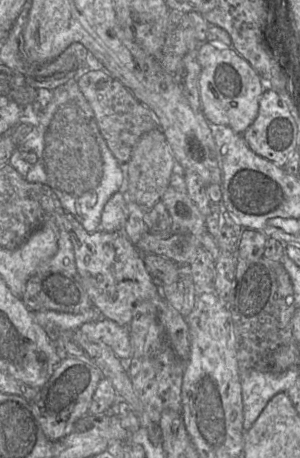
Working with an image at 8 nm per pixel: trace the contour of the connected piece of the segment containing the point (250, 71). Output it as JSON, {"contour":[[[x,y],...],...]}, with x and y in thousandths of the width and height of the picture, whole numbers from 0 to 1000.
{"contour":[[[690,87],[663,98],[657,129],[670,142],[663,194],[677,249],[700,269],[757,273],[787,290],[810,293],[860,251],[863,221],[880,201],[867,164],[777,103],[740,103]]]}

